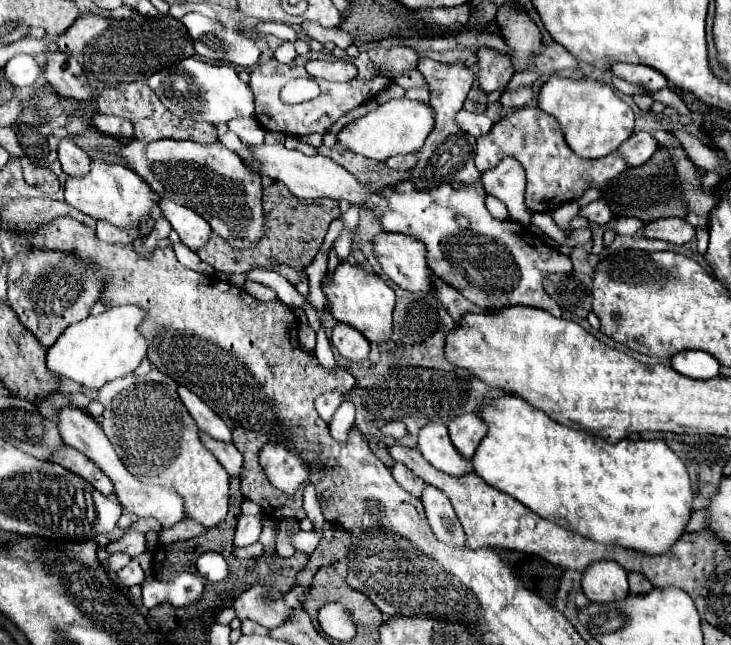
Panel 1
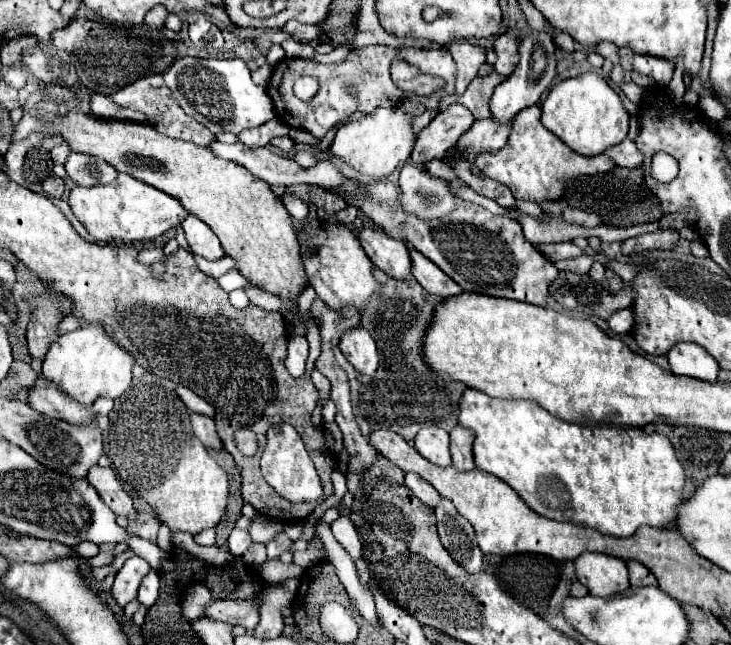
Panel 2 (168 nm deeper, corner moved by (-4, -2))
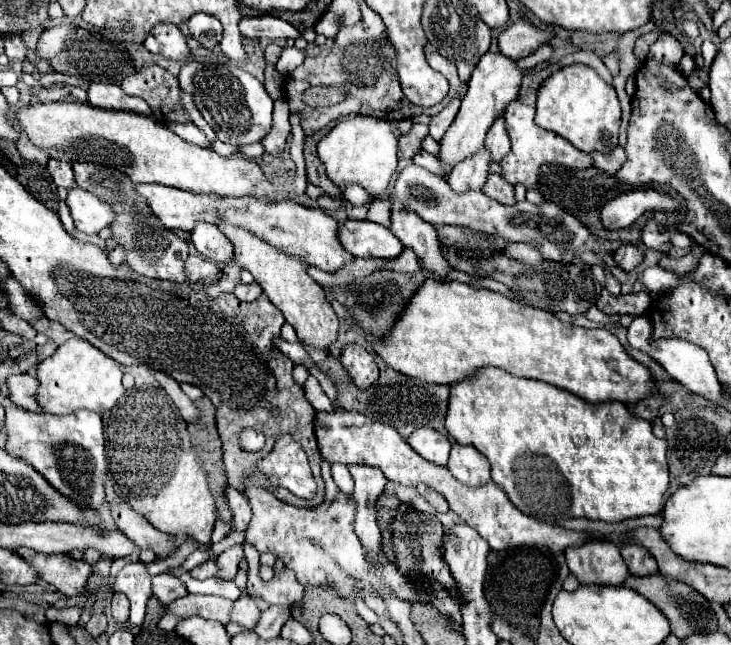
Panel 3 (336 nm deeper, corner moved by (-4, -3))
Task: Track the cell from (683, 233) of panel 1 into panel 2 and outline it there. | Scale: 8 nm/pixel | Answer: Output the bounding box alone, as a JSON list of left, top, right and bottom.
[623,229,679,255]

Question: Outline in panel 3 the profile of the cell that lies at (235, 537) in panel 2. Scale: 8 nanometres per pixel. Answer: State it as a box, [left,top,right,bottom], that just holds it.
[215,546,243,580]

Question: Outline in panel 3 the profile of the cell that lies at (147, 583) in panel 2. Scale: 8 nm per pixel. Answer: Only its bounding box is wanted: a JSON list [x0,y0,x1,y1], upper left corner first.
[113,562,151,628]

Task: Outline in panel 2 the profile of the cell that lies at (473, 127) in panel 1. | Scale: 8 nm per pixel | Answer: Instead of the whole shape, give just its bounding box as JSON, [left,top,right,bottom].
[411,103,475,165]

